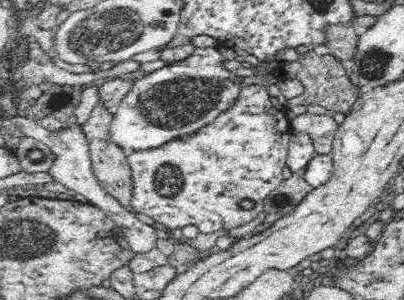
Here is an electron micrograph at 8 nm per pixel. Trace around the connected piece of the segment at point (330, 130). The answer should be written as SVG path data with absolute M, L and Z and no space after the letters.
M305 112L290 120L291 131L307 133L312 137L314 149L320 155L331 153L338 126L336 121L327 114L317 115Z

